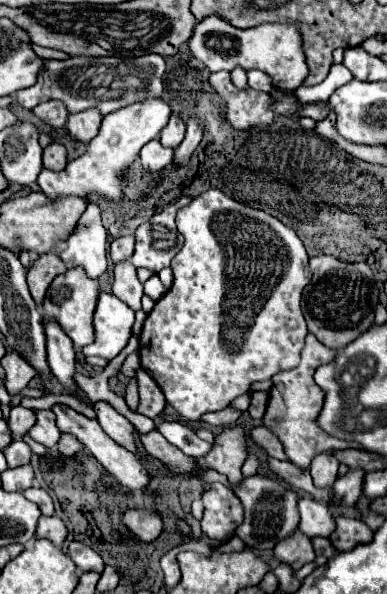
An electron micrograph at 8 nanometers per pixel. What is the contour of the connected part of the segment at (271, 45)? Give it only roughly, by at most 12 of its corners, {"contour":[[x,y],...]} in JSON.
{"contour":[[204,17],[188,41],[208,71],[260,69],[278,89],[308,75],[300,31]]}

